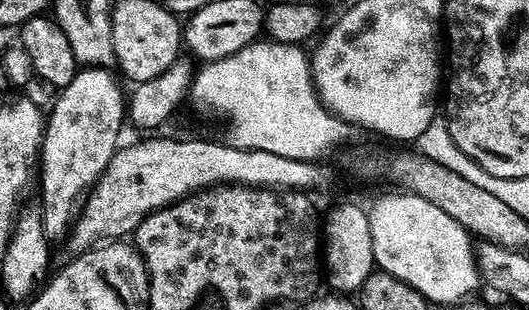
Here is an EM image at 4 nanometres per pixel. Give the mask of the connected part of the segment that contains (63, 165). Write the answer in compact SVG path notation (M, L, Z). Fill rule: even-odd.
M81 67L73 80L56 92L57 100L53 103L53 113L47 117L39 160L39 206L45 236L50 241L64 240L72 231L89 192L122 142L121 126L127 123L127 91L121 88L122 80L113 73L107 67Z

